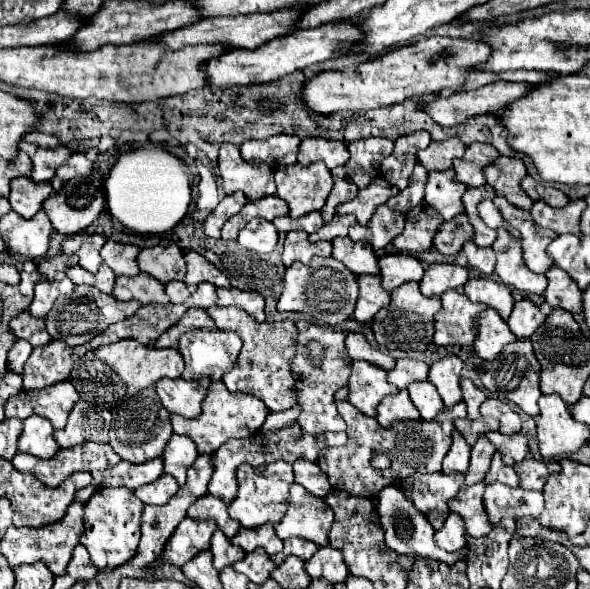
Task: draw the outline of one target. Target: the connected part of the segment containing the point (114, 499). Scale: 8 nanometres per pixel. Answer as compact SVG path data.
M89 485L78 490L74 496L75 501L83 504L92 497L84 505L84 533L80 535L80 543L88 549L92 563L100 571L116 569L136 555L140 541L140 513L144 503L134 495L132 489L124 487L110 487L95 492L96 489Z

